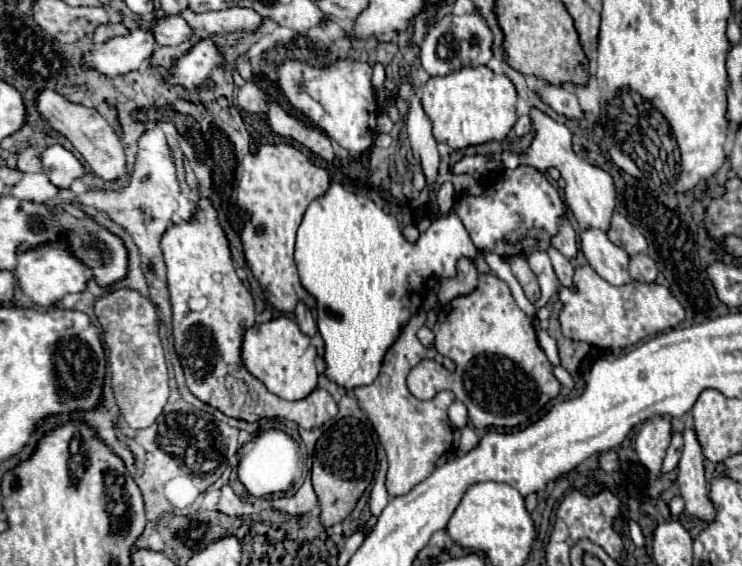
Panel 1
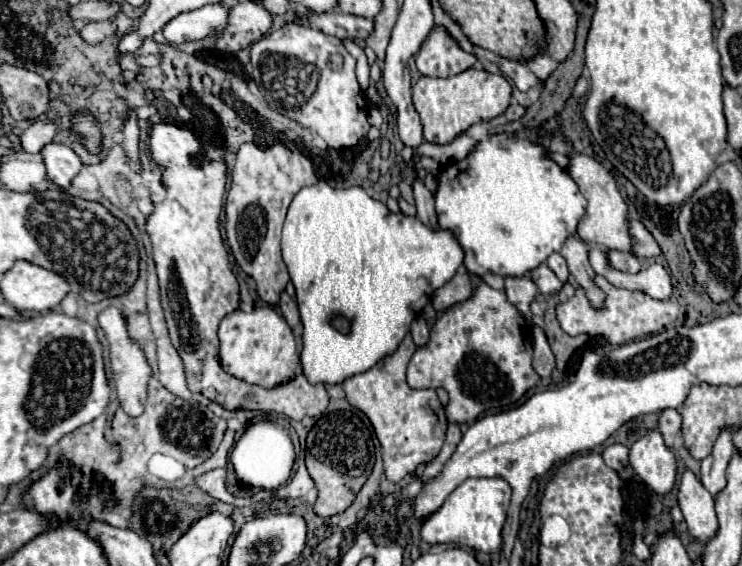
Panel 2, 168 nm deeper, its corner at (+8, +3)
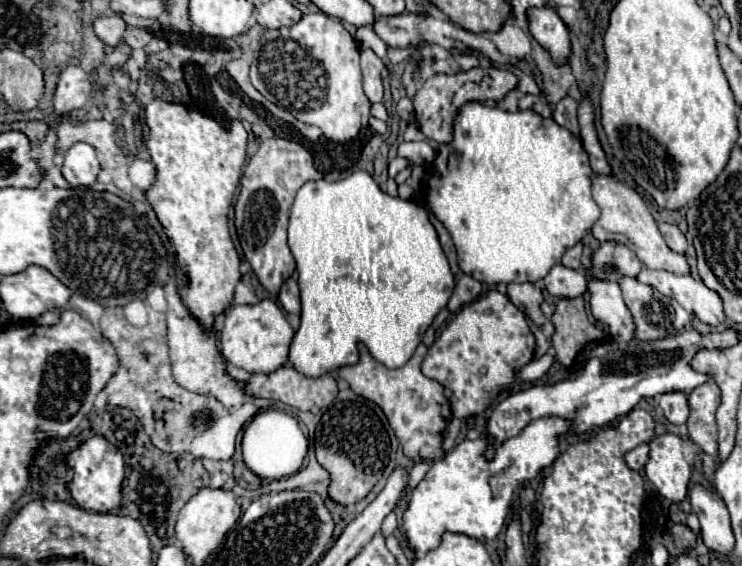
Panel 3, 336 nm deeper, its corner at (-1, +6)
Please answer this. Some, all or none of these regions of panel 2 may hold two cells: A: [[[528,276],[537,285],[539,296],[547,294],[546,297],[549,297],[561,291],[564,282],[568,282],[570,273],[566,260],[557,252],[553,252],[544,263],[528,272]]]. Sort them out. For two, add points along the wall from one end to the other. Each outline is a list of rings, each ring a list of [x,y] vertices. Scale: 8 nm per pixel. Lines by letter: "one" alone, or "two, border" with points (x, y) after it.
A: two, border (544, 262), (553, 273), (563, 283)

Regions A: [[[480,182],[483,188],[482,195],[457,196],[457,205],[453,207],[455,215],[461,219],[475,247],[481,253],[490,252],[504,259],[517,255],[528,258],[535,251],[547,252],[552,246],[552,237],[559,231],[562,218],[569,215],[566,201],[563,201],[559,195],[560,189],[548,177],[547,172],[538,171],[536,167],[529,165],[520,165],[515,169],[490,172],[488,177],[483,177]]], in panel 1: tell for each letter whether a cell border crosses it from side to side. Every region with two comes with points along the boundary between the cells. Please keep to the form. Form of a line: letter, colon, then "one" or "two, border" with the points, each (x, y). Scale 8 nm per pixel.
A: one

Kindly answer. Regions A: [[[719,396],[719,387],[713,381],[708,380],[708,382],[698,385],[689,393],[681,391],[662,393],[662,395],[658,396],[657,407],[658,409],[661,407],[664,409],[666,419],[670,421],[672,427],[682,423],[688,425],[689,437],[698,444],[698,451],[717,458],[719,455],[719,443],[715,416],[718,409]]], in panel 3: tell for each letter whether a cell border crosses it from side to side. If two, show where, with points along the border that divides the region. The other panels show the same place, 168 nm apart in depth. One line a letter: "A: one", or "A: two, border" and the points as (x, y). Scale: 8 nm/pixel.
A: two, border (687, 393), (688, 414), (685, 423)

